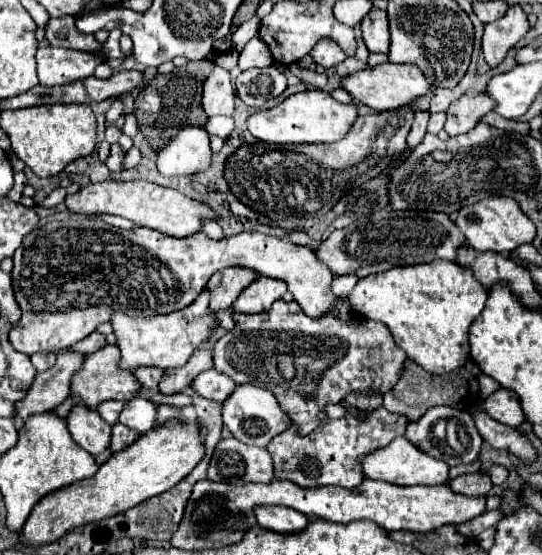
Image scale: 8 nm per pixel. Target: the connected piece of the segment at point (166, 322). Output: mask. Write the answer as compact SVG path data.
M207 293L199 295L191 307L185 307L183 311L173 311L167 315L155 315L155 317L131 317L123 313L115 313L111 317L113 335L117 337L117 347L121 351L119 369L135 371L137 367L161 367L161 369L173 369L187 363L191 353L209 339L211 331L215 329L215 315L207 311Z

